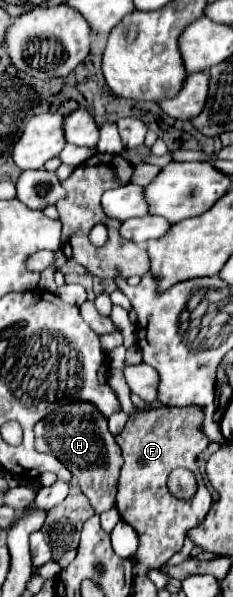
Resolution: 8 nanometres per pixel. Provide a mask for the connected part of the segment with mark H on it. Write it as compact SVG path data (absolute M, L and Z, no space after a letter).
M86 403L64 405L52 415L48 415L46 419L38 421L34 433L36 433L36 451L58 457L72 471L72 475L78 479L80 489L90 499L98 515L114 507L118 473L124 461L118 443L108 431L106 419L102 419L98 411L94 411Z

